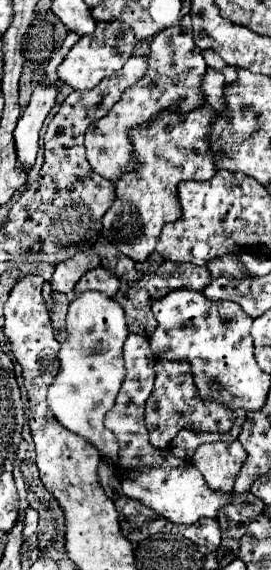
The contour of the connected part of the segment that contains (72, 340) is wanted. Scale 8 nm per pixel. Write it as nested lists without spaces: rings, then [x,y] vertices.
[[[85,291],[83,295],[71,297],[67,313],[67,341],[61,343],[59,361],[61,371],[49,387],[47,401],[63,427],[89,439],[103,457],[109,457],[109,465],[117,465],[117,439],[103,427],[105,413],[113,407],[115,397],[125,379],[123,369],[123,343],[129,335],[125,313],[119,303],[101,291]]]

